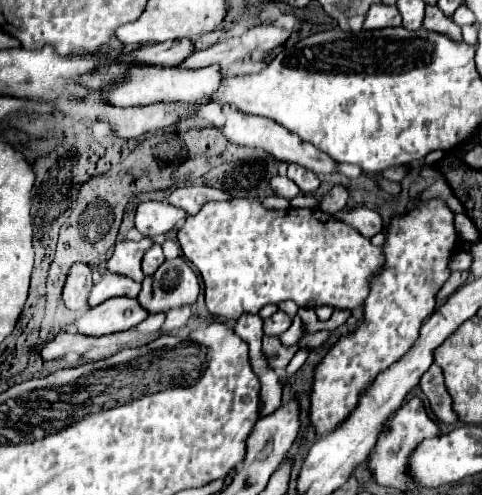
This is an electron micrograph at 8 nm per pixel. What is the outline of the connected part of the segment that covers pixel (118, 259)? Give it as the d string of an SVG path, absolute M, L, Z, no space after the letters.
M144 237L142 241L122 241L116 243L112 257L108 259L106 269L112 273L122 273L132 277L134 281L142 281L144 273L140 269L140 261L144 253L154 245L150 237Z

